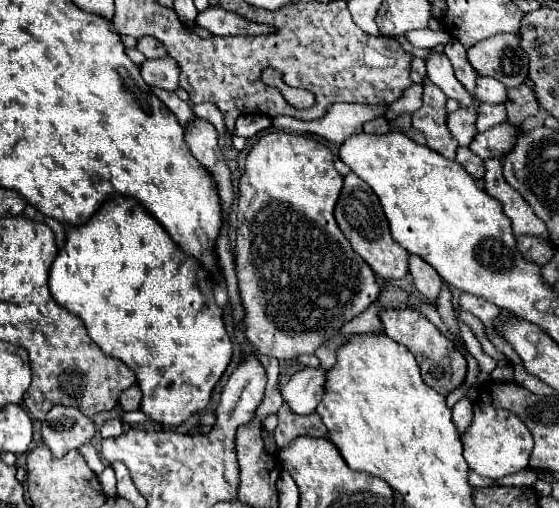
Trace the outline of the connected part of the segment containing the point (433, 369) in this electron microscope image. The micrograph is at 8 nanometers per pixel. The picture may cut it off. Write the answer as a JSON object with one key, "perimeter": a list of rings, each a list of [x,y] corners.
{"perimeter":[[[384,309],[380,311],[380,321],[384,327],[384,333],[394,339],[396,343],[404,345],[418,361],[420,369],[422,369],[422,377],[424,381],[438,391],[440,395],[448,395],[452,389],[456,389],[458,385],[464,383],[466,379],[466,359],[458,349],[444,349],[444,347],[454,347],[452,341],[448,341],[420,311],[416,309]]]}

